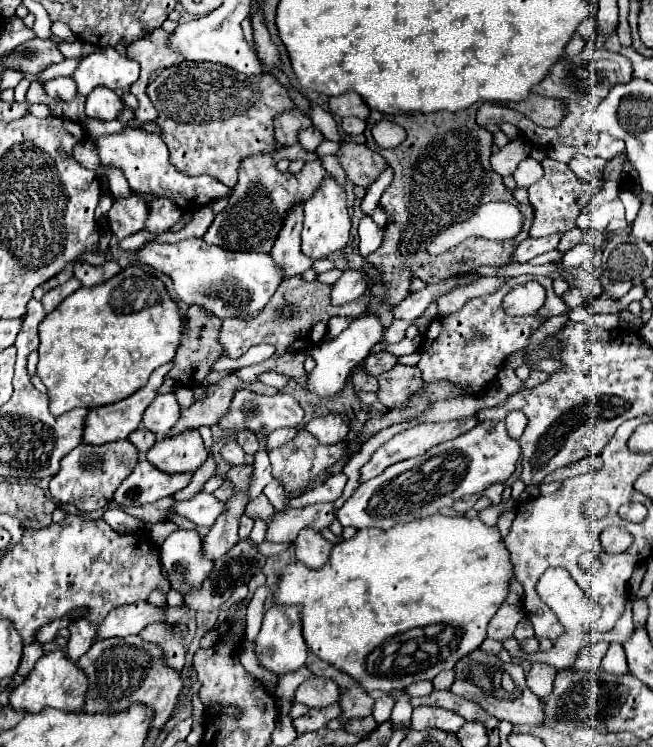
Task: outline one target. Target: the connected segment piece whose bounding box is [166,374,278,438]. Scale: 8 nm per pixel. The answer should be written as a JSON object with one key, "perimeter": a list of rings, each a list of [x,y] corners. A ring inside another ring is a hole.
{"perimeter":[[[228,374],[224,380],[212,384],[204,398],[196,400],[196,404],[190,408],[190,410],[182,410],[180,414],[180,420],[172,426],[170,434],[168,436],[176,436],[176,434],[182,434],[186,430],[198,430],[200,426],[214,426],[216,422],[220,422],[220,418],[228,412],[228,406],[234,398],[234,394],[240,389],[248,389],[259,394],[265,394],[274,396],[278,393],[278,390],[274,387],[266,387],[260,381],[254,383],[245,383],[242,380],[238,380],[234,374]]]}

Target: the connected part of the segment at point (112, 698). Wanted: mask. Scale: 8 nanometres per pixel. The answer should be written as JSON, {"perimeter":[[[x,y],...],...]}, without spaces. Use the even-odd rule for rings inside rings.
{"perimeter":[[[138,636],[108,638],[106,642],[96,642],[76,664],[88,678],[86,712],[114,714],[128,710],[130,704],[144,704],[154,710],[152,728],[160,730],[168,722],[182,688],[182,676],[160,662],[156,644],[142,642]]]}

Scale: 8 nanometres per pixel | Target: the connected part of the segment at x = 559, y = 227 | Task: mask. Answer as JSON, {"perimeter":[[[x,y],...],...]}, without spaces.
{"perimeter":[[[544,158],[544,172],[546,172],[544,178],[528,188],[528,198],[536,212],[536,220],[530,230],[532,238],[548,236],[554,232],[568,232],[576,228],[576,218],[582,212],[582,194],[592,192],[592,186],[576,178],[576,174],[568,168],[568,164],[556,162],[552,158]]]}

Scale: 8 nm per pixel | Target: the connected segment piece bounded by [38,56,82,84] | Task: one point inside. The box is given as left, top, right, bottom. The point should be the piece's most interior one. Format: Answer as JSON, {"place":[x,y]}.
{"place":[66,68]}

